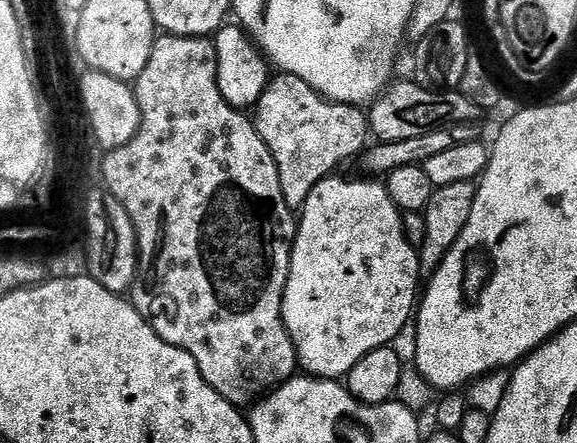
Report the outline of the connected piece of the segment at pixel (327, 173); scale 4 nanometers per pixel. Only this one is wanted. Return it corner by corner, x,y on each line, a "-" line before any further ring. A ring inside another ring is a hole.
274,74
261,99
256,103
255,112
259,137
263,137
267,149
271,149
271,157
275,157
275,165
279,169
279,185
283,185
283,197
287,205
294,209
304,207
311,189
315,189
319,181
330,178
340,163
360,156
371,139
369,121
360,106
351,103
330,103
318,91
311,89
307,81
294,75

